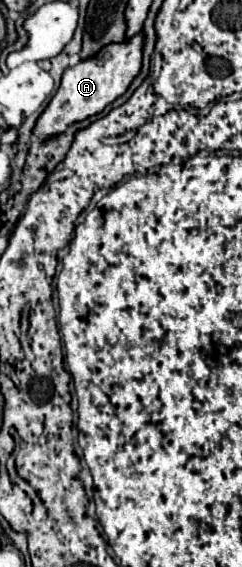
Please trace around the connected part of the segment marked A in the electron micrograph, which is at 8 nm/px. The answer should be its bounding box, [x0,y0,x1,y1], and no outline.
[33,34,143,140]

